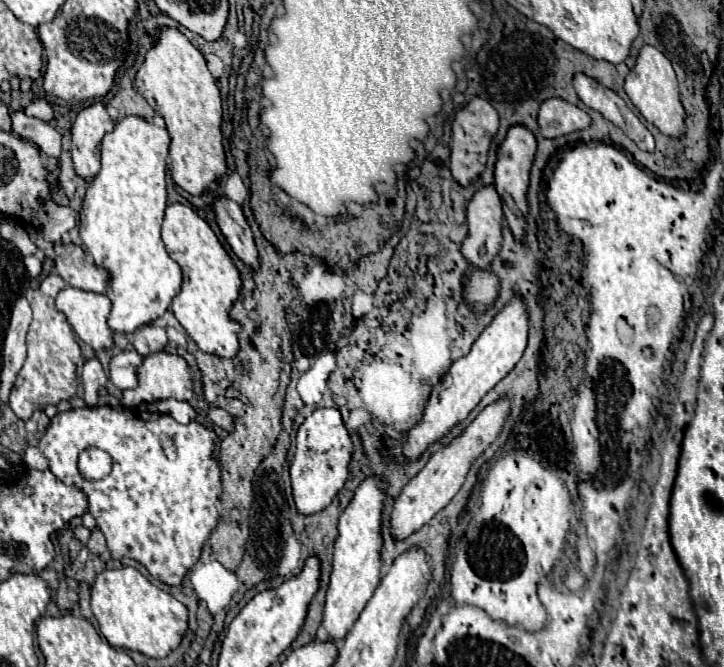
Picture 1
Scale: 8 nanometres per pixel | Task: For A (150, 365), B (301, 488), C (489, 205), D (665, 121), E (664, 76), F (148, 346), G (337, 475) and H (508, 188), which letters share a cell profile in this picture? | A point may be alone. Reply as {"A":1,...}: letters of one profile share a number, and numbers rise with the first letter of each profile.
{"A":1,"B":2,"C":3,"D":4,"E":4,"F":5,"G":2,"H":6}

